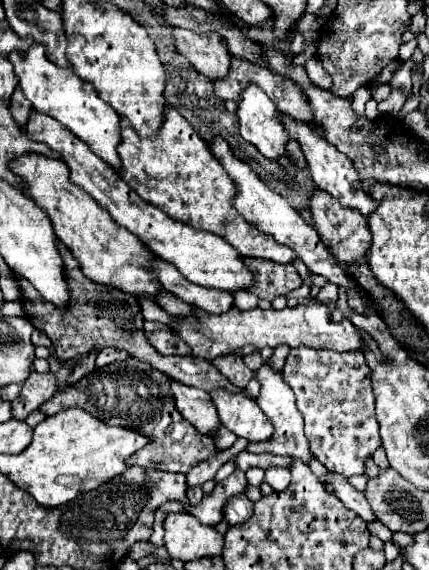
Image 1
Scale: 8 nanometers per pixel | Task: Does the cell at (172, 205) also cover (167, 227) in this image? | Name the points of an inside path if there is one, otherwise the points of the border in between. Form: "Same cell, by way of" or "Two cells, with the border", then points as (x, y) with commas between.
Two cells, with the border (135, 192), (147, 202), (153, 203), (157, 208), (163, 210), (167, 216), (179, 222), (184, 222), (187, 226), (207, 232)

